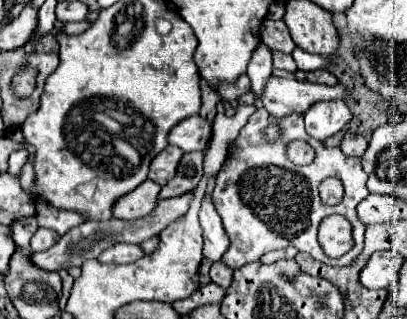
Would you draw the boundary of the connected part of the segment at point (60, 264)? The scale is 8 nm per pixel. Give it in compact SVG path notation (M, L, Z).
M193 190L191 194L181 194L179 198L167 198L167 200L159 200L155 210L149 214L149 216L143 216L143 218L137 218L133 222L123 222L123 220L117 220L117 218L111 218L107 222L95 222L95 220L87 220L83 222L81 226L75 226L71 228L67 234L61 236L61 240L45 250L45 252L35 252L31 256L31 260L39 266L39 268L45 268L45 270L61 270L61 268L71 268L71 266L81 266L87 258L97 258L105 248L117 244L117 242L131 242L131 244L141 244L153 236L157 236L161 230L165 230L171 222L179 220L181 216L187 214L189 210L189 202L193 200Z

